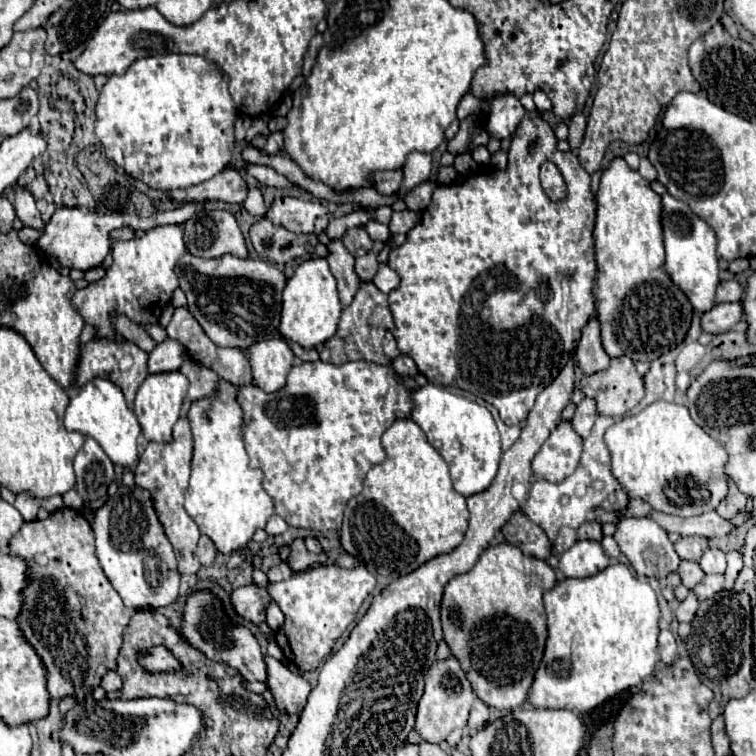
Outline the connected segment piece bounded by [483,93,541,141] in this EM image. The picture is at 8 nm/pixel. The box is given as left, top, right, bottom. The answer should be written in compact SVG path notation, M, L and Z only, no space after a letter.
M513 93L493 95L489 99L489 115L483 129L493 139L511 139L525 117L541 117L541 111L527 111Z

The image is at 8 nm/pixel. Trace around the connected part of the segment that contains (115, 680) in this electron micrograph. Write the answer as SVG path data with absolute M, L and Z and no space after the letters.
M107 671L103 675L103 681L101 681L101 687L107 691L107 693L113 693L113 691L119 691L121 689L121 677L115 673L115 671Z

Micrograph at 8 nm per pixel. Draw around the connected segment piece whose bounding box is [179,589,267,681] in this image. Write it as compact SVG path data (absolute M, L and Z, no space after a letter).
M211 589L193 591L187 597L185 607L181 609L179 635L191 647L195 647L197 651L201 651L207 659L221 661L221 663L227 663L229 667L237 669L247 681L251 681L251 677L255 677L257 681L265 681L267 679L263 653L261 653L261 647L259 647L255 635L251 633L249 627L235 625L235 623L229 621L229 617L225 615L225 609L223 609L221 599Z

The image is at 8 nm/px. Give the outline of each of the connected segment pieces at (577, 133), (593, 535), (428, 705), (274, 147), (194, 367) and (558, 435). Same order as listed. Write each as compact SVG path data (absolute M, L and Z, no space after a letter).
M575 113L575 115L571 117L571 123L569 123L569 139L567 139L567 141L569 141L569 145L571 145L573 151L579 149L579 145L581 145L581 141L583 141L585 125L587 125L587 119L585 119L583 113Z
M587 521L577 529L579 539L591 539L591 541L601 541L603 539L603 529L601 523L597 521Z
M449 657L445 661L437 661L427 677L425 677L425 693L419 701L419 709L417 709L417 723L415 723L415 731L421 735L421 739L431 741L431 743L441 743L445 741L445 737L453 731L453 729L463 729L467 727L467 719L469 719L469 711L471 705L475 701L475 691L471 689L465 671L461 671L461 665L455 657Z
M281 131L271 133L271 135L267 137L265 147L263 147L261 151L267 153L267 155L279 155L279 153L283 153L283 133L281 133Z
M187 359L181 369L179 369L191 383L189 387L189 395L187 395L187 401L195 401L199 397L209 397L215 393L215 387L219 383L219 375L215 371L211 371L209 367L197 363L197 361L191 361Z
M561 421L533 459L535 477L547 481L563 481L579 465L581 451L583 439L575 433L571 421Z

